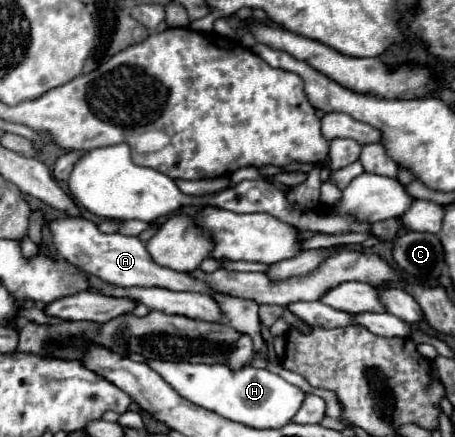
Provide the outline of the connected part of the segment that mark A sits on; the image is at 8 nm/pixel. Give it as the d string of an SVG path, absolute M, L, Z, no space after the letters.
M65 216L65 218L49 220L47 228L51 232L51 242L59 258L67 260L69 264L77 266L79 270L87 274L101 278L107 284L121 286L121 288L159 286L159 288L179 290L179 292L199 292L199 294L209 294L209 296L217 294L217 290L211 288L207 282L197 280L187 272L177 272L177 270L169 270L169 268L161 268L159 264L153 264L141 240L133 236L123 236L123 234L97 232L97 226L83 216Z

